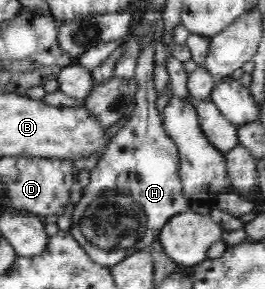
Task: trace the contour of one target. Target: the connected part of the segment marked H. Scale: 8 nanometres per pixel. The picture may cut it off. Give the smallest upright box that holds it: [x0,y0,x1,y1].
[70,47,190,266]

